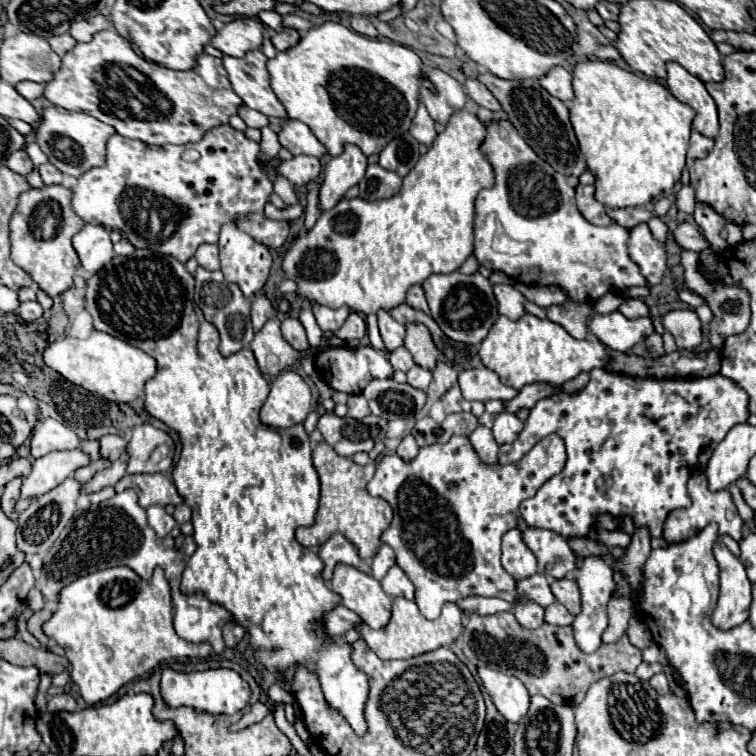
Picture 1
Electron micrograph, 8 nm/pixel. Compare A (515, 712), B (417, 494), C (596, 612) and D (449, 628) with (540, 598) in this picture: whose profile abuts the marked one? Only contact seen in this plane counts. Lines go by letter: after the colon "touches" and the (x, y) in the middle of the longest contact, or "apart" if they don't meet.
A: apart
B: touches (514, 591)
C: apart
D: apart

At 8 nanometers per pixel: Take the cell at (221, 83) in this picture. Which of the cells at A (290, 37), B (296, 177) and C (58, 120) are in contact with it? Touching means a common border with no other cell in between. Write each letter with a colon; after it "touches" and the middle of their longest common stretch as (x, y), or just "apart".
A: apart
B: apart
C: touches (86, 113)

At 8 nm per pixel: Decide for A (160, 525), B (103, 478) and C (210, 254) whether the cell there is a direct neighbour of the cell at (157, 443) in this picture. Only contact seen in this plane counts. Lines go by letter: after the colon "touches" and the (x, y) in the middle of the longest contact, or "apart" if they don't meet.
A: apart
B: touches (127, 461)
C: apart

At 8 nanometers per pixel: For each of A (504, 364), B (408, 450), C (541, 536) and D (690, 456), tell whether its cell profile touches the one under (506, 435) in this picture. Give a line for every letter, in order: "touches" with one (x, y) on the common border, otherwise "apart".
A: apart
B: apart
C: apart
D: touches (516, 437)

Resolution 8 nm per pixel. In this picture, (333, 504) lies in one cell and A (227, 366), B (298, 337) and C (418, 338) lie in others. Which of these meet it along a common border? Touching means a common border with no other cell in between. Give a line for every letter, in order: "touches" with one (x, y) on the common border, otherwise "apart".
A: touches (317, 506)
B: apart
C: apart

